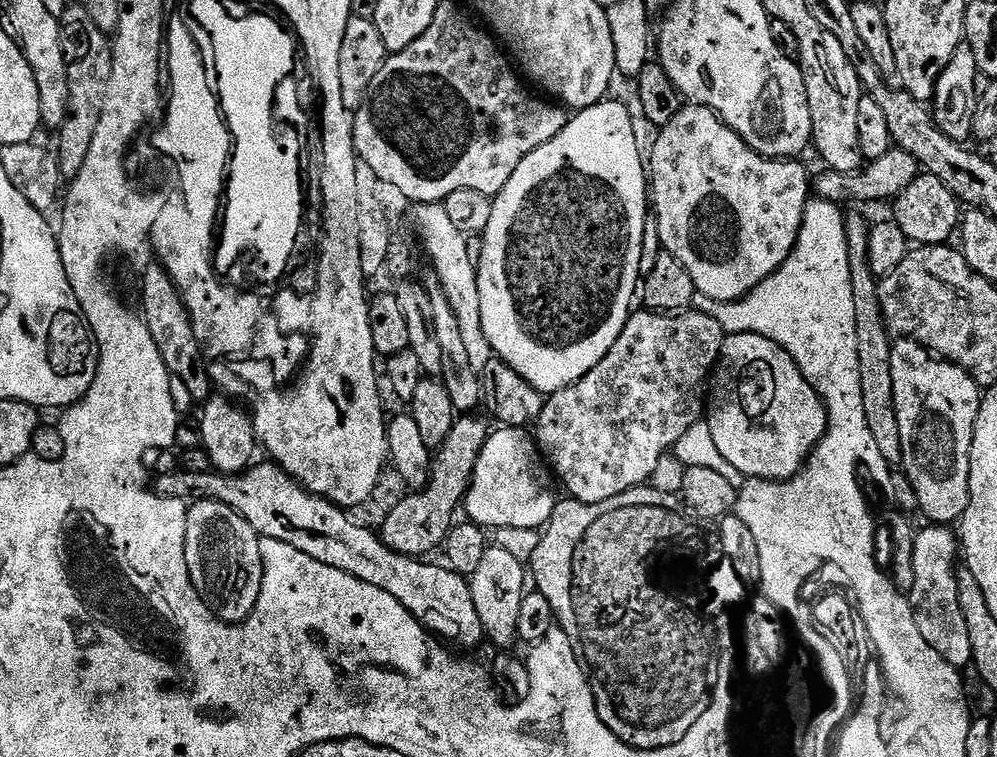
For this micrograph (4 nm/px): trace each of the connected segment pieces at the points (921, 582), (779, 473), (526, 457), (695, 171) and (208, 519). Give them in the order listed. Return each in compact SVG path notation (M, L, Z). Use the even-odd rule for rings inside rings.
M924 526L921 532L915 533L914 542L914 586L907 593L908 603L912 606L914 622L918 626L918 634L924 643L936 651L948 664L954 665L958 670L967 669L972 662L972 651L970 650L970 636L966 634L966 618L962 618L962 610L958 602L958 582L956 581L956 570L958 567L958 536L948 526Z
M734 332L725 335L720 359L710 376L710 387L706 392L706 421L719 453L735 470L747 478L780 480L787 468L799 469L824 437L824 431L828 429L828 412L824 409L824 401L806 382L788 351L765 336Z
M500 426L489 435L488 441L482 446L476 469L472 475L472 485L464 495L463 511L468 511L467 519L471 523L479 524L485 530L495 530L504 527L543 529L549 518L554 514L558 503L558 496L552 493L554 476L531 431L522 428Z
M689 103L681 107L676 117L665 128L660 129L658 142L650 153L650 208L654 213L654 222L658 226L663 251L669 252L686 270L686 274L690 274L697 293L701 297L705 296L708 302L730 304L733 300L741 300L786 262L786 258L796 245L804 221L804 207L808 205L810 199L810 172L808 176L807 170L799 164L800 162L796 158L773 158L758 154L729 124L725 124L716 113L701 104Z
M198 500L187 509L186 566L193 586L212 615L224 624L242 624L260 602L264 585L261 537L233 508L217 500Z

